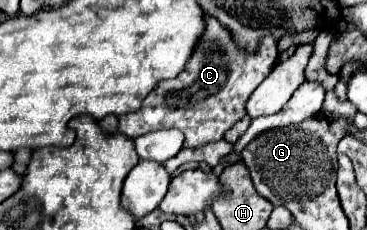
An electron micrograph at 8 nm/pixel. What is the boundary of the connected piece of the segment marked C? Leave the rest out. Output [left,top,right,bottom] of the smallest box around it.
[119,16,280,148]

